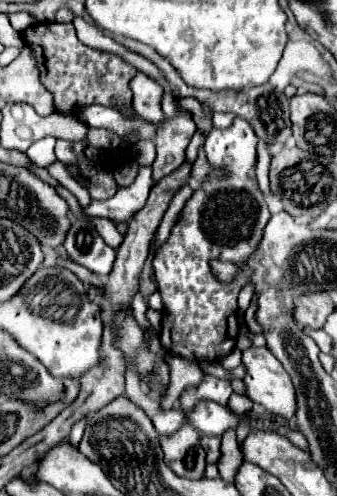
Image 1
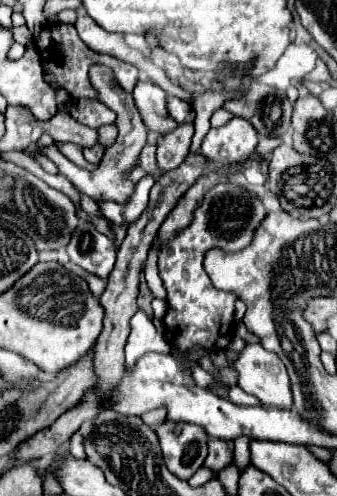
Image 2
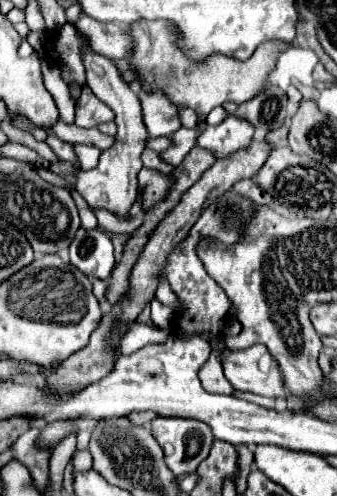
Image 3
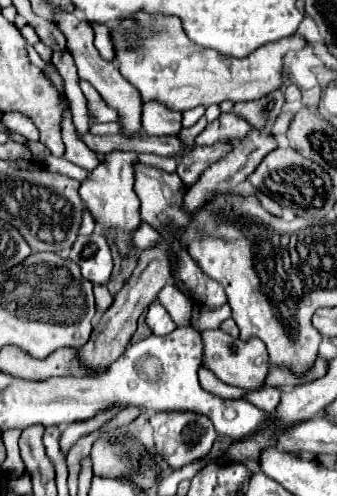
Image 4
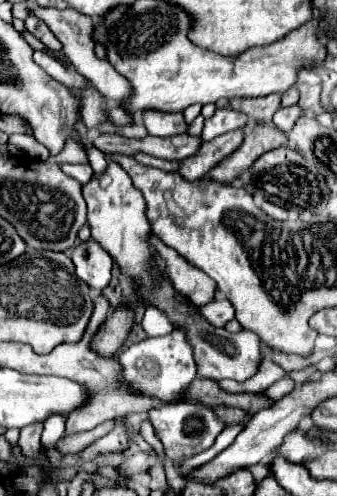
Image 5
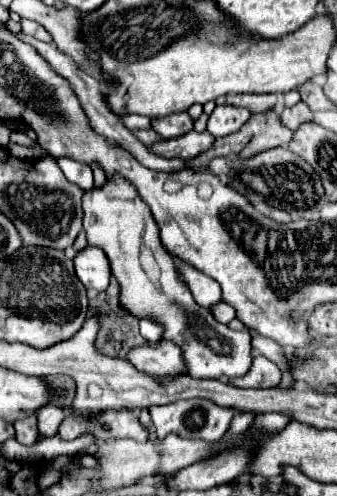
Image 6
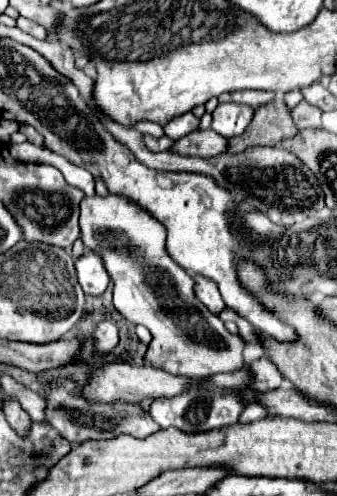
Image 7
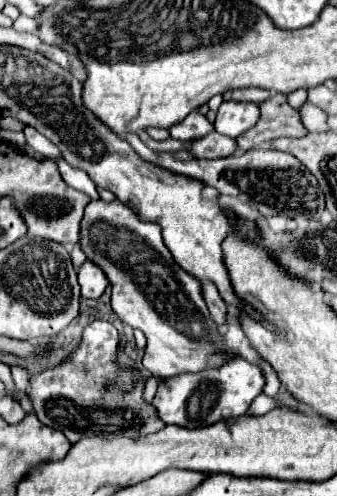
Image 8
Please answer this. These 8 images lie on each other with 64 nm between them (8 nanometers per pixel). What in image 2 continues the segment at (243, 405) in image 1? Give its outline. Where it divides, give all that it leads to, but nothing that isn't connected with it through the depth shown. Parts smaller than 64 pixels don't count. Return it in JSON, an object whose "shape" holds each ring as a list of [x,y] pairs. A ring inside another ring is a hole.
{"shape":[[[230,388],[230,390],[228,390],[228,400],[232,400],[234,404],[252,404],[252,406],[260,406],[260,400],[256,400],[256,396],[250,396],[250,394],[242,392],[240,388]]]}

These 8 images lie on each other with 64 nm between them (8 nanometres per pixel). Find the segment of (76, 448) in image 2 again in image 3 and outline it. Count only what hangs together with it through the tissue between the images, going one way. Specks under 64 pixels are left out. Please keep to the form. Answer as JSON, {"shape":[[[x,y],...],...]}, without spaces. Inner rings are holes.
{"shape":[[[82,450],[82,452],[74,452],[74,458],[72,458],[72,462],[74,462],[74,468],[76,470],[80,470],[80,472],[88,472],[88,470],[92,470],[92,456],[90,456],[90,452],[88,450]]]}

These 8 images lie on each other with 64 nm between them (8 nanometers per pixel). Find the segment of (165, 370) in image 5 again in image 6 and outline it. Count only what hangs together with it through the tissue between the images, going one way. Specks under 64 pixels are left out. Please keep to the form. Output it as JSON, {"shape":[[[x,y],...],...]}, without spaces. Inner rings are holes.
{"shape":[[[156,342],[142,348],[134,348],[128,360],[142,372],[156,376],[176,376],[184,374],[184,362],[180,350],[172,342]]]}

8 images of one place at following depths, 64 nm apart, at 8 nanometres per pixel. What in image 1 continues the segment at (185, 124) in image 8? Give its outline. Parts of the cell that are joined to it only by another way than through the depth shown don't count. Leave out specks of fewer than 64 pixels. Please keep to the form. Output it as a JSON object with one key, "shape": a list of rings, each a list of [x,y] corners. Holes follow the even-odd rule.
{"shape":[[[138,72],[130,84],[134,98],[132,98],[132,106],[136,110],[136,114],[140,116],[140,120],[150,122],[154,126],[162,124],[166,120],[164,112],[162,112],[162,86],[158,82],[154,82],[152,78],[148,78],[146,74]]]}

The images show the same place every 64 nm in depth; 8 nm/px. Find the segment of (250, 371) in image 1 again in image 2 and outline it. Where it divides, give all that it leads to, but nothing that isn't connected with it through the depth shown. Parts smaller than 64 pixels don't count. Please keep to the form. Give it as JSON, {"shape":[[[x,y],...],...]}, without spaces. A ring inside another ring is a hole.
{"shape":[[[248,344],[230,366],[238,372],[238,386],[268,406],[292,406],[292,392],[284,364],[260,344]]]}

